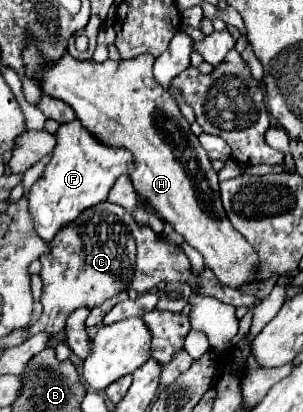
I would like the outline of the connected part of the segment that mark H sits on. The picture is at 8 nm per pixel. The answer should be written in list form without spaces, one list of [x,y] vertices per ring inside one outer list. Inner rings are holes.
[[[30,45],[24,51],[24,65],[26,75],[38,77],[46,95],[68,103],[82,125],[102,143],[132,151],[136,169],[130,179],[138,195],[156,209],[160,219],[172,223],[188,245],[202,253],[206,267],[214,271],[222,285],[236,289],[252,281],[256,253],[230,225],[218,195],[218,173],[212,169],[206,151],[200,147],[198,137],[192,133],[170,91],[154,79],[152,55],[144,53],[128,61],[108,59],[96,63],[92,59],[78,61],[64,53],[54,65],[44,65],[38,49]]]

